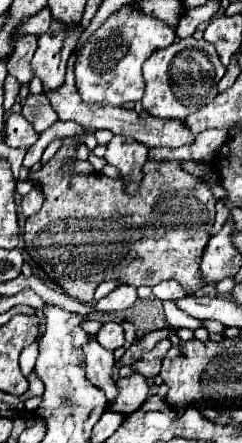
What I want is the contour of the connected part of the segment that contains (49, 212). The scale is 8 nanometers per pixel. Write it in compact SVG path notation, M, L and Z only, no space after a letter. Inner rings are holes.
M74 135L74 137L64 137L62 147L56 151L56 155L38 171L32 173L30 177L42 187L46 201L42 209L26 221L26 233L24 241L28 243L26 251L32 255L32 261L56 283L60 285L70 297L90 303L94 289L102 281L110 279L120 279L126 285L140 287L148 285L154 287L160 281L174 279L178 281L186 295L192 295L204 287L200 279L200 259L202 253L208 245L210 229L214 225L214 205L216 199L212 195L212 189L190 175L184 167L182 161L156 161L148 159L142 183L134 195L126 193L122 183L116 183L116 179L110 179L102 173L64 173L62 167L74 159L78 145L84 143L84 135ZM96 233L106 233L106 239L100 239L96 243Z

